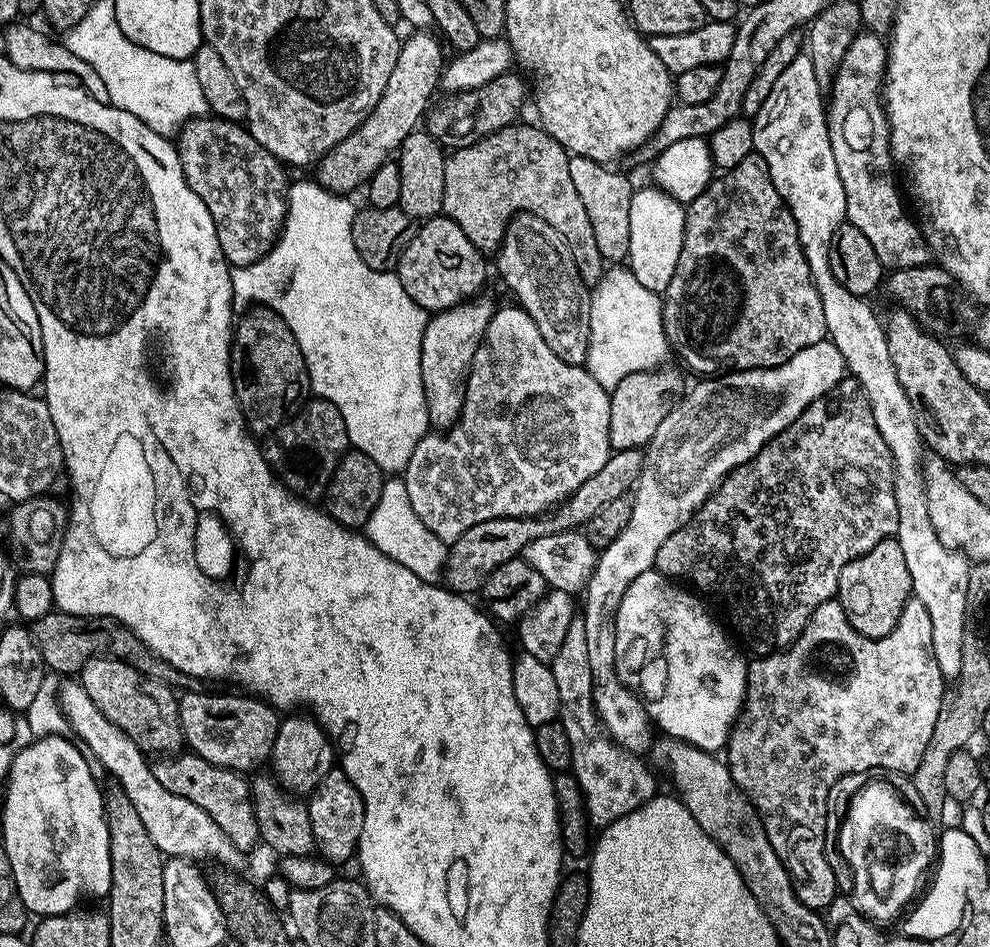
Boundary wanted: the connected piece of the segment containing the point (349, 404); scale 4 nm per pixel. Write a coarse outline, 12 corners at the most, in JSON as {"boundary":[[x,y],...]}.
{"boundary":[[312,178],[232,306],[277,312],[349,445],[400,474],[430,432],[430,316],[362,262]]}

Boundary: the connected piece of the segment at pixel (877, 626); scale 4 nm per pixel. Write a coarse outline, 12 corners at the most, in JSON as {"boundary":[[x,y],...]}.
{"boundary":[[895,538],[842,566],[836,596],[877,640],[913,599]]}

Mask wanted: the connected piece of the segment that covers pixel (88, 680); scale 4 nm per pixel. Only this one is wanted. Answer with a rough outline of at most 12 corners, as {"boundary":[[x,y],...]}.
{"boundary":[[106,655],[78,681],[145,754],[185,747],[167,684]]}

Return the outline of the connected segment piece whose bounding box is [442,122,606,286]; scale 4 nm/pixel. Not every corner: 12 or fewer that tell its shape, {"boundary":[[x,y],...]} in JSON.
{"boundary":[[507,125],[445,159],[443,215],[492,254],[517,212],[605,274],[570,153]]}

